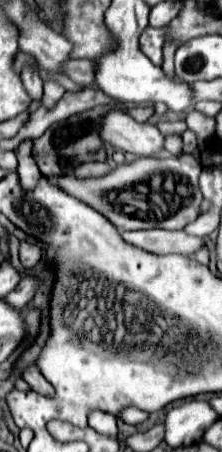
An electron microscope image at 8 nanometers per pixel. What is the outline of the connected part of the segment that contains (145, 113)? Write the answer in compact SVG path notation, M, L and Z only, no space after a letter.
M137 106L137 108L131 108L131 110L129 110L129 114L131 114L137 122L147 122L147 120L153 116L153 112L155 112L153 106L147 106L147 108Z

